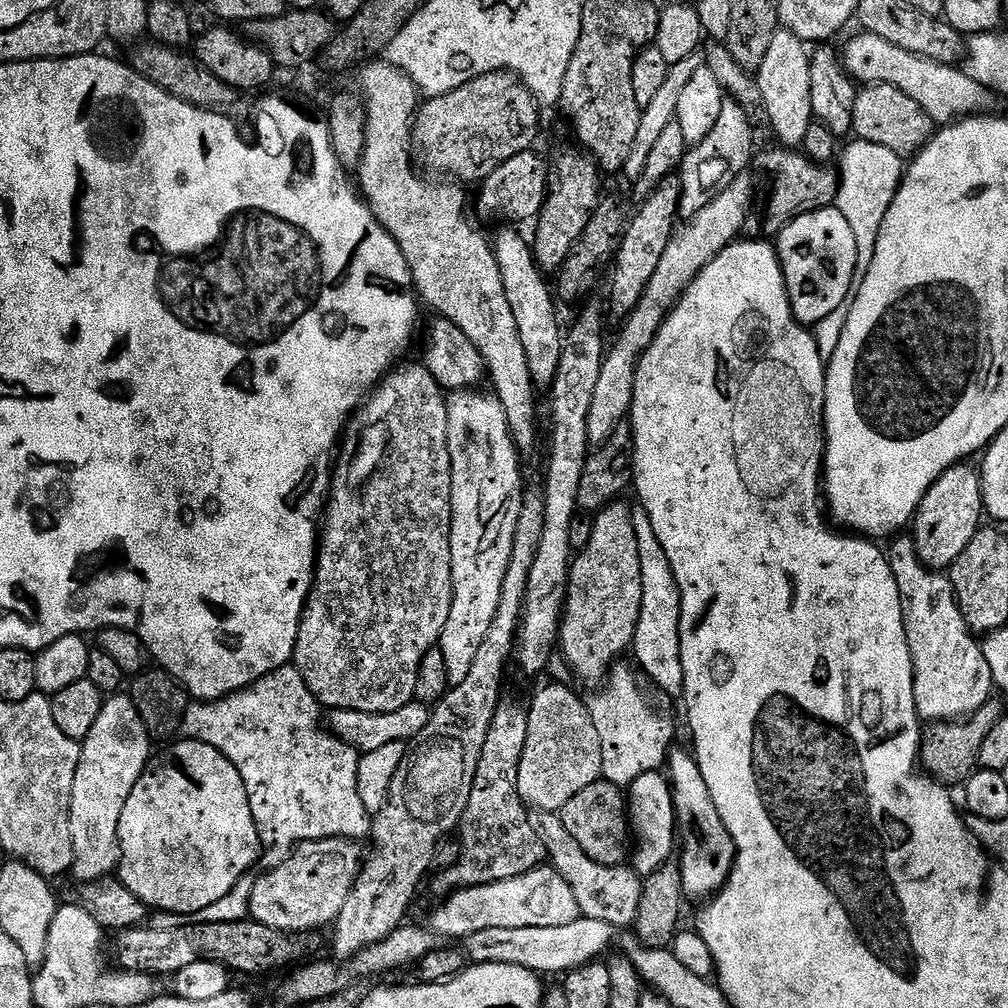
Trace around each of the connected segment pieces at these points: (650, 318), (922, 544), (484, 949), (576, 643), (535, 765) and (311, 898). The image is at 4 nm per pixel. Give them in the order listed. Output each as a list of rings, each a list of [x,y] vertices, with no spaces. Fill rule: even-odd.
[[[748,170],[738,174],[738,178],[734,178],[734,182],[730,182],[730,186],[726,186],[726,190],[722,190],[722,194],[718,194],[718,198],[714,198],[714,202],[710,202],[710,206],[706,206],[706,210],[700,210],[698,214],[687,217],[685,224],[688,225],[685,228],[684,225],[677,227],[670,246],[666,246],[666,254],[662,254],[662,262],[658,262],[658,270],[654,270],[654,278],[650,278],[650,286],[646,286],[638,306],[623,321],[624,329],[617,334],[616,341],[613,344],[611,341],[610,347],[607,349],[602,374],[598,374],[598,387],[594,390],[594,398],[590,398],[590,412],[586,414],[586,434],[588,435],[589,445],[595,446],[606,442],[606,438],[610,438],[610,434],[614,434],[616,427],[629,419],[634,396],[634,378],[636,377],[636,367],[640,361],[640,356],[652,345],[658,330],[664,324],[664,320],[672,313],[685,290],[692,285],[696,275],[723,248],[728,247],[741,235],[744,223],[752,213],[754,201],[758,195],[757,181],[754,176],[752,180],[751,175],[753,176],[753,173]]]
[[[967,463],[955,464],[950,470],[930,486],[930,490],[922,498],[920,509],[914,517],[914,539],[916,549],[922,558],[922,562],[933,570],[948,570],[970,546],[970,538],[979,532],[982,521],[985,519],[984,499],[982,498],[982,486],[980,485],[980,474],[975,467],[967,468]]]
[[[583,918],[566,926],[498,926],[498,930],[480,930],[478,934],[470,934],[466,941],[466,956],[472,964],[509,964],[537,974],[567,974],[575,968],[599,961],[615,936],[618,936],[618,930],[614,926]]]
[[[624,502],[608,504],[601,512],[595,513],[589,545],[577,551],[572,561],[568,600],[564,603],[558,639],[558,652],[568,672],[588,684],[596,684],[599,680],[607,681],[613,665],[623,657],[620,655],[632,647],[643,605],[642,558],[638,550],[638,534],[634,530],[632,508],[624,505]]]
[[[552,682],[528,708],[528,729],[516,775],[516,792],[529,809],[560,812],[576,794],[601,779],[602,743],[588,705],[563,683]]]
[[[336,836],[333,840],[303,841],[293,851],[297,851],[293,856],[285,855],[277,868],[270,869],[265,876],[255,877],[248,899],[251,919],[289,934],[316,932],[335,925],[366,863],[366,852],[360,847],[357,841],[345,840],[343,836]]]

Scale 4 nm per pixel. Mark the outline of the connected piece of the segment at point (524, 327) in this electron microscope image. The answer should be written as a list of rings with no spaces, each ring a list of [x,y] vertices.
[[[504,226],[500,233],[494,236],[494,251],[498,270],[502,274],[502,287],[506,289],[506,298],[510,301],[510,310],[514,310],[514,322],[518,325],[518,334],[522,338],[522,346],[526,349],[526,363],[530,365],[530,378],[534,381],[537,389],[551,389],[554,378],[558,374],[558,362],[562,358],[564,349],[564,336],[562,328],[560,332],[560,320],[556,317],[557,297],[553,289],[546,281],[545,273],[541,272],[540,267],[536,264],[536,255],[532,252],[531,243],[520,232],[515,232],[515,227]]]

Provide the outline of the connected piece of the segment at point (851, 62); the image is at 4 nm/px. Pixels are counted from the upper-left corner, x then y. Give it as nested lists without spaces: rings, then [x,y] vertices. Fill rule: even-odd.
[[[859,34],[842,48],[844,68],[857,85],[889,84],[902,94],[910,94],[926,114],[937,125],[947,126],[954,118],[971,118],[977,114],[988,114],[998,101],[995,92],[968,78],[959,67],[950,64],[939,64],[928,60],[925,56],[910,54],[902,50],[902,46],[894,46],[894,42],[886,42],[886,38],[878,38],[874,34]]]

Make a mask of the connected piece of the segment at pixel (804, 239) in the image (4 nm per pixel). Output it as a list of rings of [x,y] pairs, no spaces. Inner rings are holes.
[[[834,206],[831,208],[823,208],[817,212],[811,212],[805,216],[799,216],[797,220],[792,220],[780,231],[778,237],[778,255],[780,257],[780,265],[784,271],[784,281],[786,282],[786,290],[788,291],[788,301],[792,307],[794,318],[805,326],[815,326],[818,322],[822,322],[822,318],[827,318],[829,314],[834,314],[834,310],[838,310],[838,306],[842,306],[842,302],[849,299],[853,295],[854,285],[852,279],[856,273],[856,247],[854,246],[854,230],[850,230],[850,222],[846,222],[846,218],[842,218],[842,214]]]

